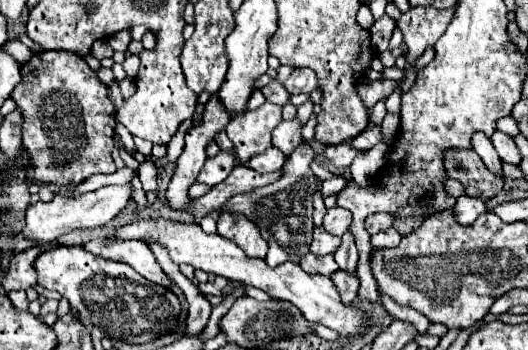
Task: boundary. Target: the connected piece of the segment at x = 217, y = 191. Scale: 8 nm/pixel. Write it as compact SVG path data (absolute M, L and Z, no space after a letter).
M238 165L238 167L228 175L226 181L214 185L212 191L206 193L204 197L194 199L190 213L204 217L204 215L208 215L210 211L216 211L216 209L218 209L226 199L230 199L232 195L236 195L236 193L246 193L246 191L252 191L252 189L270 185L270 183L278 181L278 177L282 177L282 169L280 169L280 171L274 171L274 173L268 173L268 175L260 175L260 173L256 173L254 169L250 169L248 165Z

